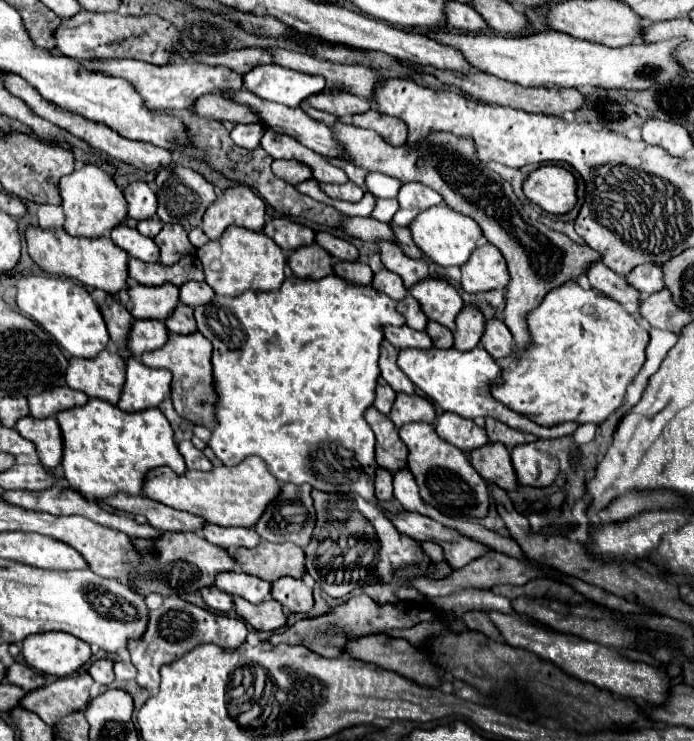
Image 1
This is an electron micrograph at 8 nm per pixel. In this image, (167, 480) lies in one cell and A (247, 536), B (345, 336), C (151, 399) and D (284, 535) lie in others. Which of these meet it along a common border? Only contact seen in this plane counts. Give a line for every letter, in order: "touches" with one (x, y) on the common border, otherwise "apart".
A: touches (230, 526)
B: touches (263, 462)
C: apart
D: touches (267, 505)

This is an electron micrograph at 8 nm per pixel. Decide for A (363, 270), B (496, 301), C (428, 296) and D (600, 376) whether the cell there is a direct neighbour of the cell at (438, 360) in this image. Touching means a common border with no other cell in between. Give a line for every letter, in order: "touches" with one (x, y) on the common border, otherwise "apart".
A: apart
B: apart
C: apart
D: touches (510, 408)

